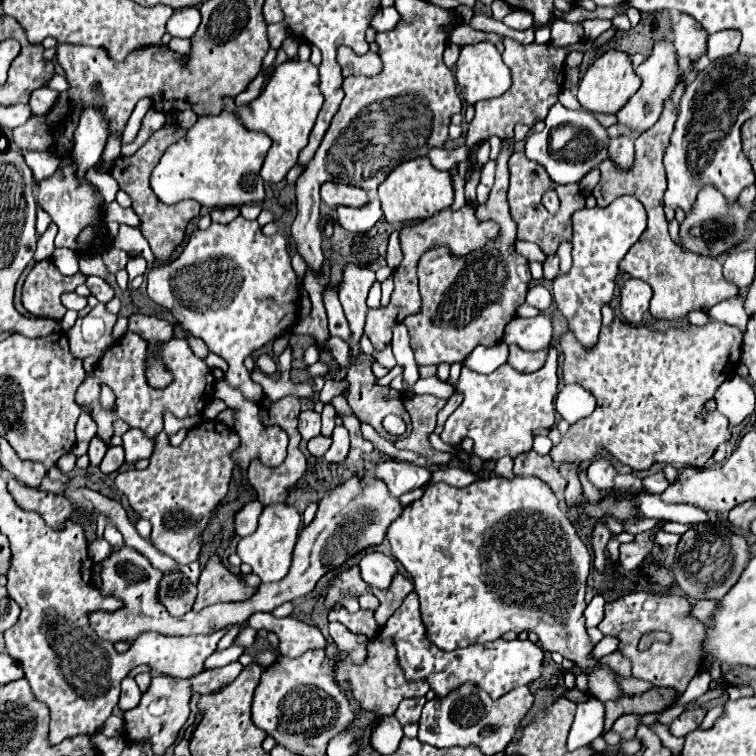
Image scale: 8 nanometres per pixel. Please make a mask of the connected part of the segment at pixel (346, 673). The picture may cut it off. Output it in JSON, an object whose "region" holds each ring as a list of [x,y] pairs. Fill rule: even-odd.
{"region":[[[372,638],[366,642],[366,650],[368,650],[368,656],[362,664],[354,664],[346,652],[338,652],[334,656],[334,680],[358,708],[374,710],[380,716],[392,716],[396,712],[400,700],[414,698],[414,696],[426,696],[426,692],[430,690],[426,680],[414,680],[414,682],[404,680],[404,672],[396,664],[396,646],[392,644],[392,640]],[[388,674],[396,674],[398,688],[388,688],[388,684],[386,684]]]}

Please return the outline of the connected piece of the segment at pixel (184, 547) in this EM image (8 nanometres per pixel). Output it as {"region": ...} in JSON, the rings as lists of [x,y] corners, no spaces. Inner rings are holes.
{"region":[[[204,420],[190,428],[180,446],[170,446],[168,436],[156,436],[156,448],[146,470],[120,472],[116,486],[126,494],[130,506],[152,522],[154,546],[174,558],[178,564],[190,564],[200,558],[202,534],[216,506],[228,492],[234,460],[232,452],[240,448],[240,436],[230,426],[216,420]]]}

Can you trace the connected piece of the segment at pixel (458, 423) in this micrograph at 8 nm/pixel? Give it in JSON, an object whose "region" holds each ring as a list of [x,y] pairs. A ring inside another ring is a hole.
{"region":[[[550,348],[546,364],[532,372],[522,374],[510,364],[500,366],[492,374],[478,374],[470,368],[462,368],[456,382],[456,390],[464,394],[464,402],[450,414],[440,438],[458,448],[458,458],[468,462],[468,454],[460,448],[462,438],[474,440],[474,454],[482,460],[500,460],[502,456],[518,456],[532,450],[532,430],[554,426],[554,398],[558,392],[558,350]]]}

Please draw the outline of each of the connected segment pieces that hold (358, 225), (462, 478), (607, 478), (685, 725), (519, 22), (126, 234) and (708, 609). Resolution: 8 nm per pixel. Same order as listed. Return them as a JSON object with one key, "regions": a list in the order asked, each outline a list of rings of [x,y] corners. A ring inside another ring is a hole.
{"regions":[[[[372,200],[364,208],[338,206],[338,222],[348,232],[368,232],[382,218],[382,208],[378,200]]],[[[448,468],[444,470],[436,470],[432,472],[432,480],[426,484],[423,488],[435,484],[436,482],[446,482],[451,486],[457,488],[465,488],[470,485],[470,482],[474,482],[476,476],[470,472],[470,470],[464,470],[464,468]]],[[[598,456],[596,460],[590,462],[590,466],[588,466],[586,472],[588,472],[590,482],[592,482],[598,490],[610,490],[610,488],[614,488],[616,470],[614,470],[614,466],[610,464],[608,458]]],[[[706,708],[686,710],[686,712],[680,716],[680,722],[674,720],[674,722],[670,724],[670,732],[672,732],[674,736],[686,736],[686,734],[690,734],[692,730],[696,730],[696,728],[702,724],[704,716],[706,716]]],[[[514,10],[514,12],[510,12],[504,20],[502,20],[506,26],[510,26],[510,28],[530,28],[534,22],[532,22],[532,16],[528,14],[528,12],[520,12],[520,10]]],[[[122,224],[118,236],[114,238],[114,246],[124,250],[124,252],[136,252],[136,254],[144,256],[148,260],[148,264],[154,262],[154,254],[152,254],[152,250],[148,246],[148,240],[142,236],[142,232],[138,228]]],[[[700,600],[692,608],[692,616],[706,624],[708,616],[712,616],[712,612],[716,612],[716,604],[720,604],[720,602],[716,602],[716,600]]]]}

